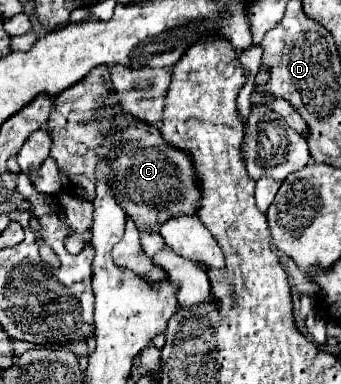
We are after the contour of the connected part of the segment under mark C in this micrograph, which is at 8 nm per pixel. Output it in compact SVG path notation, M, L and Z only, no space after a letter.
M102 66L60 92L60 102L48 120L48 134L52 138L50 156L60 168L64 190L72 190L72 194L92 200L96 188L96 166L106 158L114 168L110 188L116 202L124 208L126 216L136 222L140 232L158 232L168 218L180 214L196 216L202 188L196 178L192 156L186 150L180 152L180 148L170 146L156 126L126 112L118 104L118 94L112 88L110 68L104 68L104 76L100 76L100 72Z

